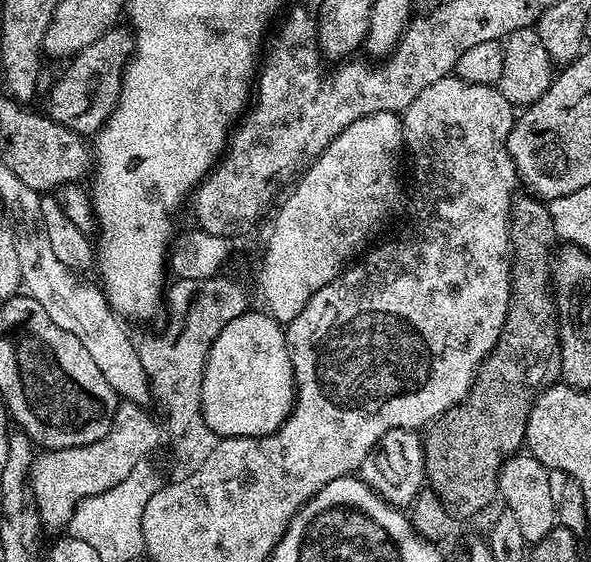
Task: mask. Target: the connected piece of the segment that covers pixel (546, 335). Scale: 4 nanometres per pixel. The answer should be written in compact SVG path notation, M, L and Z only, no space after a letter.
M534 195L516 196L511 202L507 230L511 240L511 298L503 330L491 354L479 364L467 398L438 418L430 426L431 434L426 434L423 442L426 484L442 498L452 518L475 517L482 509L490 507L491 500L499 497L499 469L507 458L515 456L524 448L531 405L544 387L556 384L561 377L559 322L551 287L551 262L557 236L548 206Z

